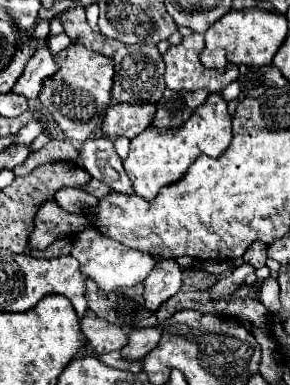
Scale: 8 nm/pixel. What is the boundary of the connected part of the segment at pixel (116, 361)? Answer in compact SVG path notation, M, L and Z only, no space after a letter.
M112 351L112 353L106 353L106 355L98 355L98 359L102 359L106 365L112 365L112 367L118 367L118 369L128 369L130 361L126 361L120 351Z

